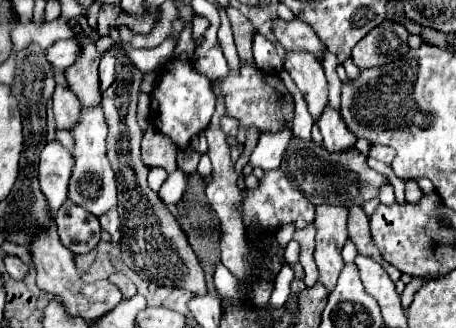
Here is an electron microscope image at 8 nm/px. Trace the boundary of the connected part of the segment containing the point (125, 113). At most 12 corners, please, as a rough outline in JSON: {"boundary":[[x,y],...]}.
{"boundary":[[123,66],[103,92],[123,262],[143,280],[205,294],[175,216],[147,184],[137,92]]}

